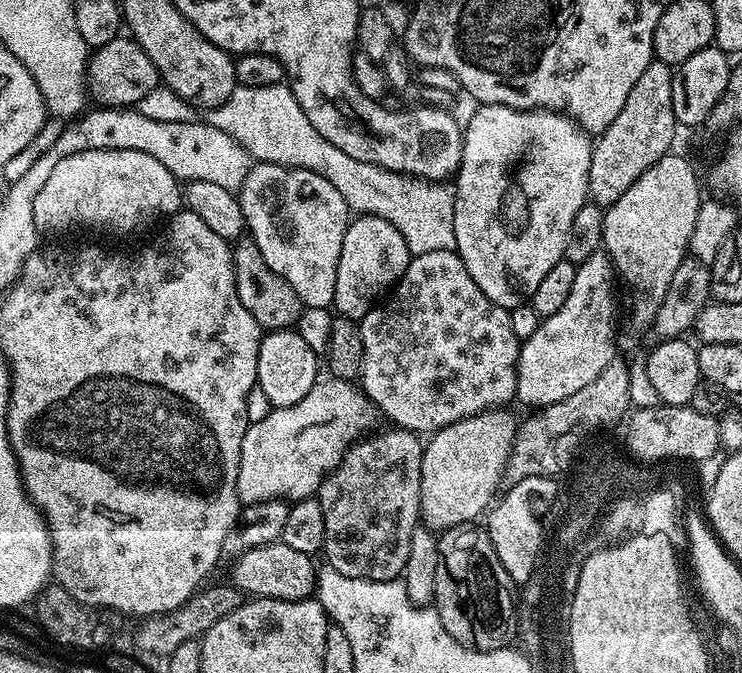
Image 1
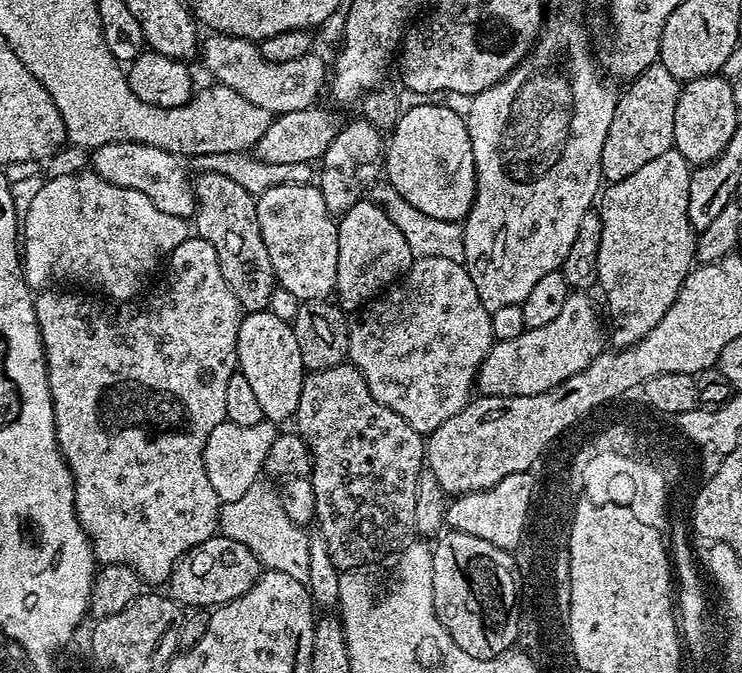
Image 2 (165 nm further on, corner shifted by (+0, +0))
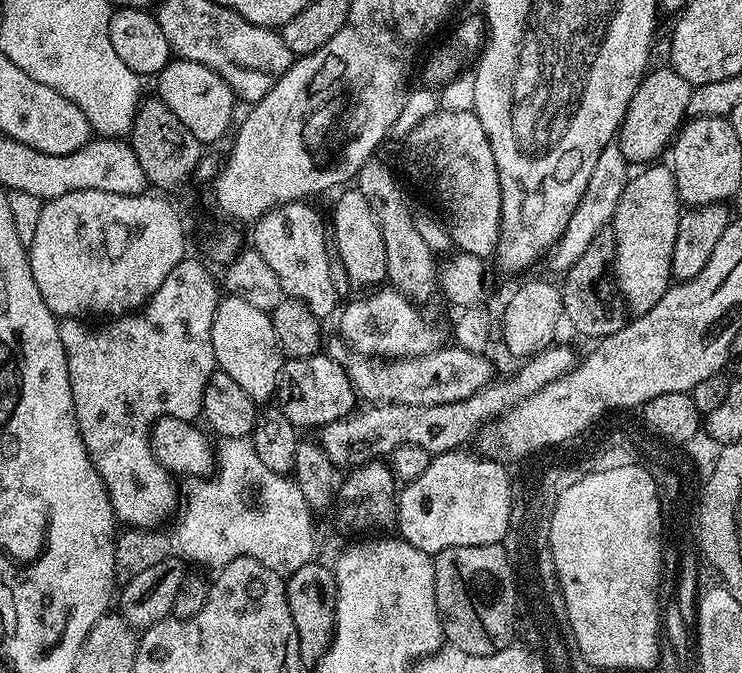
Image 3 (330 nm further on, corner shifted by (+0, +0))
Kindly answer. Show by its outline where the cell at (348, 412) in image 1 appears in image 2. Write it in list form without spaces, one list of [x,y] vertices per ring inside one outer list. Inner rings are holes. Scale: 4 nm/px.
[[[225,422],[214,426],[204,447],[204,465],[206,478],[210,478],[210,486],[214,486],[214,494],[218,494],[224,504],[238,502],[238,498],[242,498],[242,494],[261,479],[266,454],[270,454],[277,435],[277,425],[272,422],[258,426],[234,426]]]

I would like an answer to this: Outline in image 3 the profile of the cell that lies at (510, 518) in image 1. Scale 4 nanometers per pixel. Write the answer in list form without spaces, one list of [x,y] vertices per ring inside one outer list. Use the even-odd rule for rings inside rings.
[[[468,450],[437,452],[429,459],[426,470],[418,474],[418,478],[407,481],[399,489],[395,523],[395,527],[400,528],[399,539],[418,550],[435,554],[454,546],[486,546],[488,541],[496,540],[504,532],[508,514],[508,488],[513,481],[501,461],[490,460],[483,454],[475,455],[471,456]]]

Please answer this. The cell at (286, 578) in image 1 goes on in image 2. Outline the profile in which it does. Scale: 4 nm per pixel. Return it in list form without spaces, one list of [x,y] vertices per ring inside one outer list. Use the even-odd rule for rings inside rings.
[[[217,534],[180,557],[166,583],[167,595],[188,610],[212,610],[246,594],[260,578],[262,565],[249,548]]]

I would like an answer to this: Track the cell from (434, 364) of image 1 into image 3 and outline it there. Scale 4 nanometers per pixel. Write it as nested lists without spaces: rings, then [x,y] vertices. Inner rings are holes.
[[[384,286],[361,296],[361,300],[349,299],[338,312],[339,335],[353,350],[374,357],[414,357],[433,352],[445,343],[443,334],[396,288]]]

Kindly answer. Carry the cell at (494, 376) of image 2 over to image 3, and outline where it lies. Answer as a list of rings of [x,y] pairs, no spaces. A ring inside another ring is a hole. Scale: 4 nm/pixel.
[[[334,336],[330,340],[327,339],[326,354],[346,370],[357,397],[375,405],[446,405],[449,402],[457,404],[463,398],[480,392],[494,378],[487,355],[468,352],[454,344],[442,346],[422,356],[386,359],[362,355],[349,347],[343,337]]]

